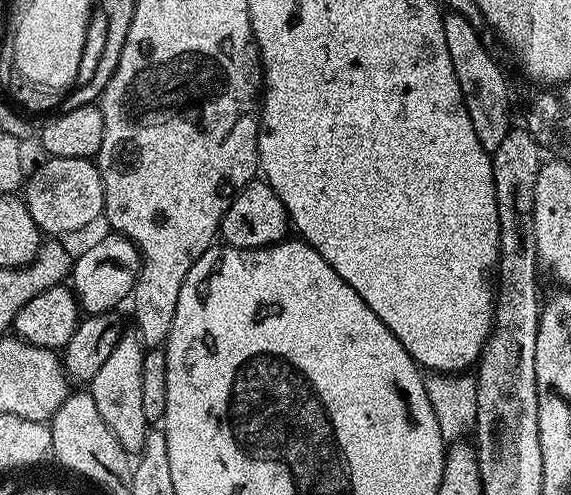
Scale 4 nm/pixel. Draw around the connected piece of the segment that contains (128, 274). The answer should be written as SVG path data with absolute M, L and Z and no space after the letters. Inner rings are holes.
M106 234L96 244L91 244L80 256L74 257L69 273L69 287L79 302L80 309L88 316L118 309L123 299L130 297L135 290L135 279L139 276L139 251L129 239L118 234Z

